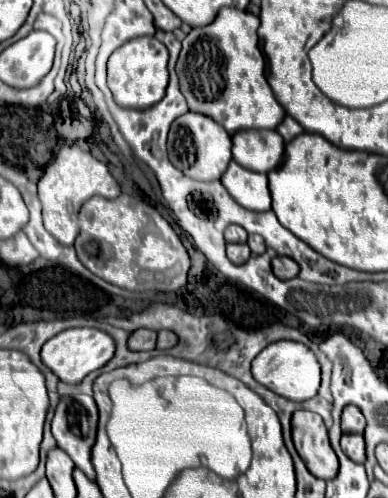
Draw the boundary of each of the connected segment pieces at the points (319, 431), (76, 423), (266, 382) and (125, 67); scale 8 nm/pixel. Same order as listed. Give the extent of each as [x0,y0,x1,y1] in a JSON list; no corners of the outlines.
[[292,411,338,481],[52,395,98,481],[252,341,320,401],[108,37,168,109]]

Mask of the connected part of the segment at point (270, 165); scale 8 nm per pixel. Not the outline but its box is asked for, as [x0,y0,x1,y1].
[232,131,284,173]

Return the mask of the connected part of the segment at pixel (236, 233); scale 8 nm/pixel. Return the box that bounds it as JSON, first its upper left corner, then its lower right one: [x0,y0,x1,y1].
[224,225,248,243]

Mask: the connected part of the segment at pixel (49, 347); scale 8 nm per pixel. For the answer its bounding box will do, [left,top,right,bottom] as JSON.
[40,327,116,385]

